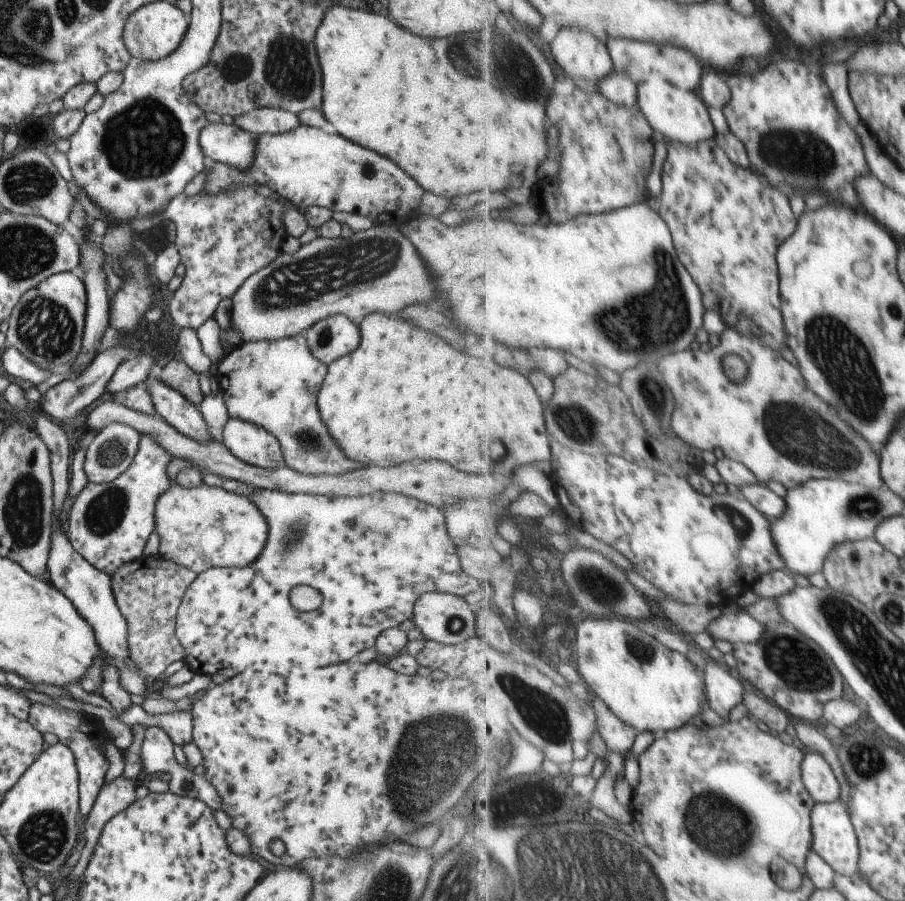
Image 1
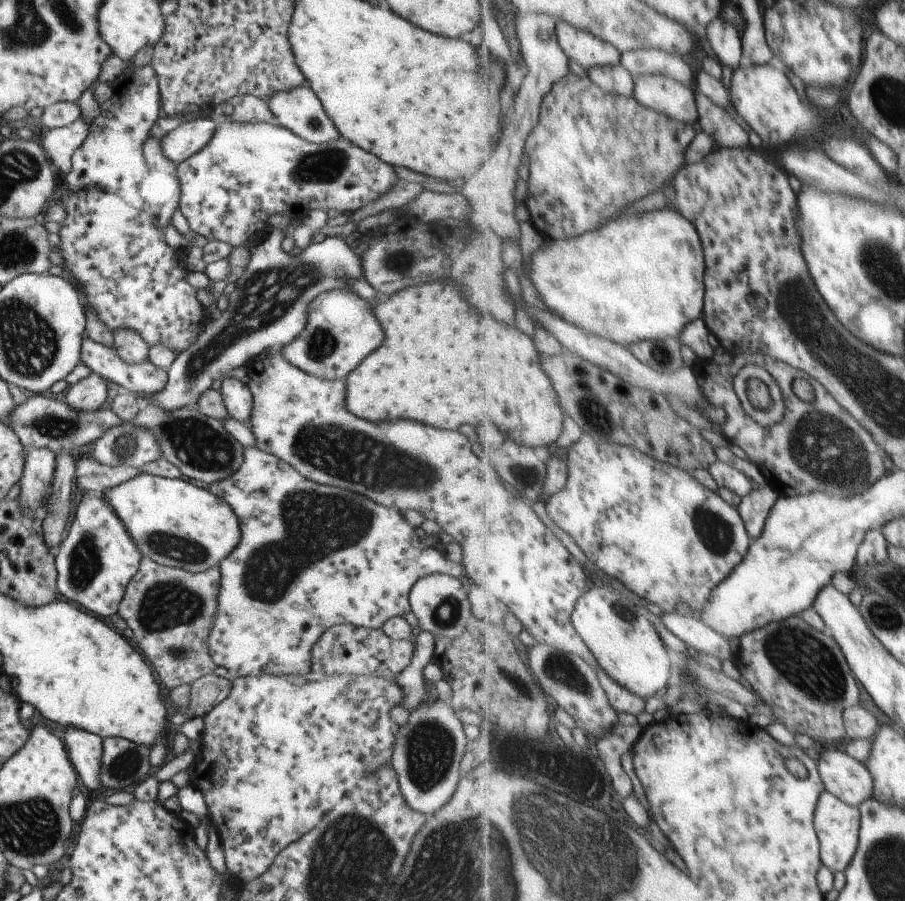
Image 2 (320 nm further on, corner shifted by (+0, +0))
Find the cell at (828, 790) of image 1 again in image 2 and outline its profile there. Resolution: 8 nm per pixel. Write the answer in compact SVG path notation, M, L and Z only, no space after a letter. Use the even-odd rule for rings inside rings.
M833 747L820 752L818 769L827 791L856 807L876 798L876 780L867 764Z

